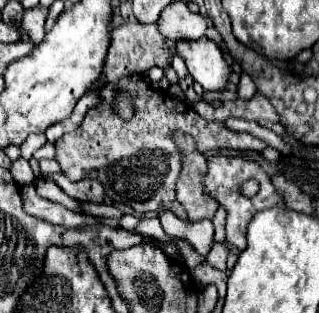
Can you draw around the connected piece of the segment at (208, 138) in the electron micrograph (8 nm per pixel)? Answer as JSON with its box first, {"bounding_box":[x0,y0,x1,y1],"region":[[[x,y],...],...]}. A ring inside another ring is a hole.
{"bounding_box":[55,73,267,219],"region":[[[139,73],[127,75],[127,81],[135,81],[135,115],[129,121],[123,121],[119,115],[113,115],[113,95],[115,85],[105,83],[99,89],[101,103],[91,107],[83,119],[83,131],[77,129],[69,133],[69,145],[65,139],[55,141],[55,161],[61,165],[61,171],[71,181],[97,179],[105,187],[105,195],[113,203],[125,203],[137,213],[163,213],[171,211],[181,219],[187,219],[185,209],[175,197],[175,183],[183,167],[183,151],[175,145],[175,133],[181,131],[191,135],[201,153],[217,149],[235,149],[235,151],[263,151],[267,143],[257,139],[251,133],[229,131],[223,123],[209,123],[201,119],[193,109],[175,103],[167,93],[149,87]]]}

